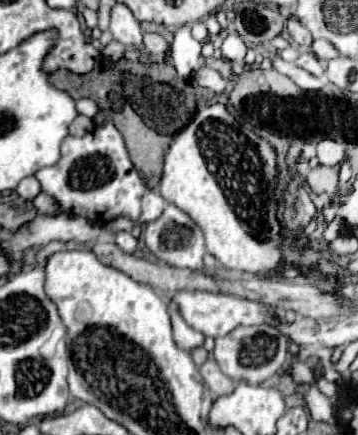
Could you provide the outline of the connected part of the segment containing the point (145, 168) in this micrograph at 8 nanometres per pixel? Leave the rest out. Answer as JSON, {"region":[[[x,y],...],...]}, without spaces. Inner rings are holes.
{"region":[[[129,104],[125,106],[123,110],[113,110],[111,106],[107,110],[111,114],[115,128],[121,132],[125,140],[131,162],[143,174],[143,180],[147,182],[147,186],[157,186],[161,176],[161,160],[163,160],[165,148],[171,142],[171,136],[163,136],[147,128],[145,122],[139,118],[139,114],[135,114],[135,110]]]}

